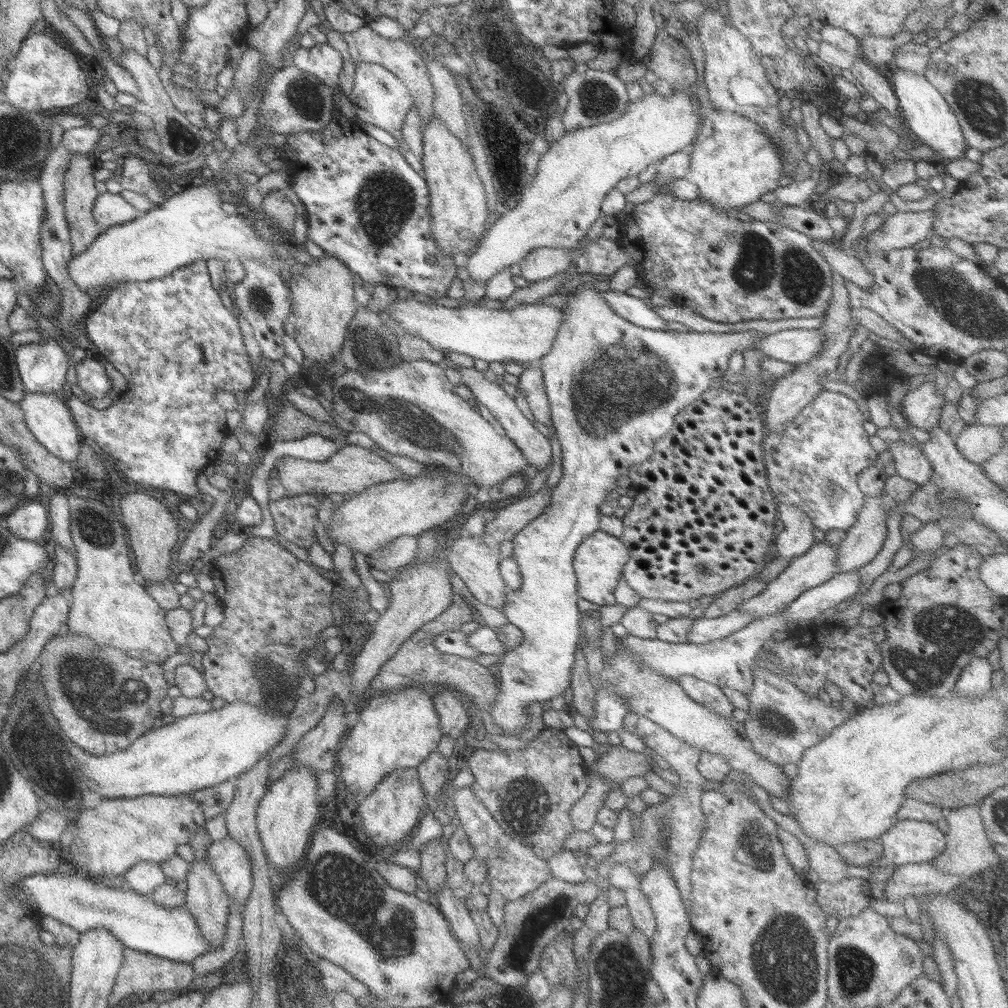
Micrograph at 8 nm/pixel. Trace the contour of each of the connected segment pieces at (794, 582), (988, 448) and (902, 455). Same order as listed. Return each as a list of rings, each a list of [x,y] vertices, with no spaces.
[[[816,541],[803,554],[793,558],[788,566],[782,572],[779,572],[775,578],[771,579],[755,596],[744,600],[738,608],[744,614],[748,614],[751,620],[762,618],[766,614],[778,614],[803,591],[809,590],[810,587],[817,586],[837,574],[834,561],[835,553],[836,545],[831,546]]]
[[[967,425],[952,441],[965,460],[978,465],[996,454],[1004,444],[1003,437],[999,434],[999,431],[1001,431],[1001,427]]]
[[[900,439],[894,443],[886,443],[886,450],[891,453],[895,475],[920,487],[931,478],[932,468],[919,448],[906,445]]]

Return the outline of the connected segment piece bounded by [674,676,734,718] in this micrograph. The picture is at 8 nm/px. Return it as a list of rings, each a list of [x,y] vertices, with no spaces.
[[[679,676],[674,681],[687,696],[691,697],[691,700],[705,706],[713,714],[718,714],[723,718],[732,718],[731,712],[733,712],[734,707],[727,697],[721,693],[719,687],[691,676]]]

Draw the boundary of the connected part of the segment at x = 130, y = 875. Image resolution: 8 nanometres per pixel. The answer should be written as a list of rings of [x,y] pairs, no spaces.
[[[136,862],[125,871],[123,878],[125,888],[143,896],[148,896],[157,886],[168,881],[156,862]]]

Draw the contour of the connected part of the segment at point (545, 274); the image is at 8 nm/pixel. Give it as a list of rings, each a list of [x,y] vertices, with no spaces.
[[[536,248],[518,260],[520,277],[530,284],[551,279],[559,273],[565,273],[571,260],[570,249]]]

